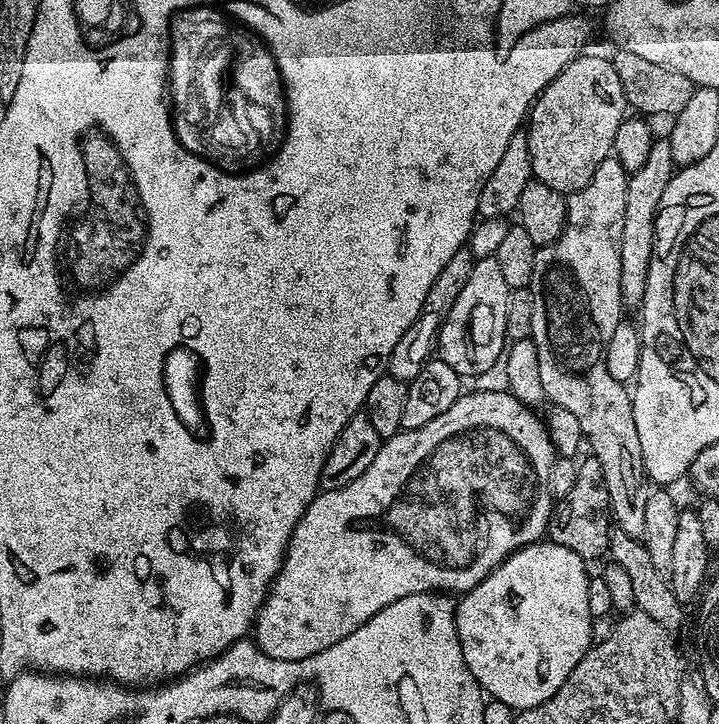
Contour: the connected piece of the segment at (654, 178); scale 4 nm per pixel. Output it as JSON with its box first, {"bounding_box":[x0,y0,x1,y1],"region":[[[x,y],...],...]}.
{"bounding_box":[621,138,676,307],"region":[[[658,138],[653,141],[644,165],[629,177],[621,249],[622,294],[627,307],[637,307],[643,301],[646,278],[649,277],[650,258],[653,256],[653,242],[656,240],[656,214],[660,208],[662,195],[666,192],[666,186],[669,185],[675,171],[676,165],[668,140]]]}

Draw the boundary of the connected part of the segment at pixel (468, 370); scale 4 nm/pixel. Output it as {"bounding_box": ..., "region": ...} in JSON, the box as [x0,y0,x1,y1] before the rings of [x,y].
{"bounding_box":[438,256,509,378],"region":[[[495,256],[477,259],[470,270],[470,278],[454,302],[454,310],[444,319],[438,337],[438,356],[461,378],[471,378],[490,370],[494,362],[506,352],[506,306],[509,288]]]}

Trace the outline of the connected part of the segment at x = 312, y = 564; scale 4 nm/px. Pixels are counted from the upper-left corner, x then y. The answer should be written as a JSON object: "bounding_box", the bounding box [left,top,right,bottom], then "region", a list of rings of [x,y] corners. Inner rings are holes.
{"bounding_box":[255,391,558,660],"region":[[[465,391],[454,402],[454,406],[450,406],[450,410],[446,410],[446,414],[438,414],[438,418],[426,422],[426,426],[405,428],[397,432],[395,436],[387,437],[381,443],[374,462],[370,462],[369,468],[360,477],[354,478],[354,482],[350,482],[350,486],[342,486],[338,490],[329,492],[321,491],[313,498],[308,509],[302,514],[302,518],[294,526],[288,550],[284,554],[284,565],[280,567],[280,573],[273,580],[272,587],[268,589],[268,597],[265,598],[263,606],[256,614],[255,644],[270,658],[305,660],[342,642],[342,638],[346,638],[346,634],[354,634],[354,630],[358,630],[358,626],[362,626],[367,620],[374,618],[374,614],[378,614],[378,610],[390,606],[390,602],[398,602],[398,598],[406,598],[410,594],[419,592],[440,594],[469,592],[474,586],[478,586],[478,582],[485,580],[513,552],[543,541],[554,511],[554,497],[550,491],[550,481],[552,467],[558,453],[546,431],[545,421],[540,421],[532,412],[535,411],[512,396],[509,391]],[[480,492],[504,492],[504,516],[492,508],[487,508],[480,501]]]}

